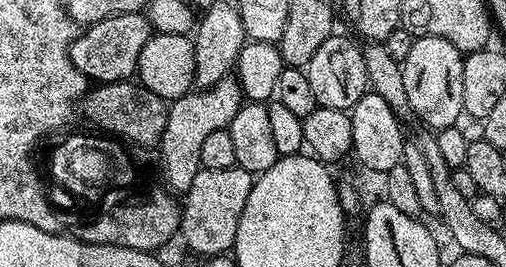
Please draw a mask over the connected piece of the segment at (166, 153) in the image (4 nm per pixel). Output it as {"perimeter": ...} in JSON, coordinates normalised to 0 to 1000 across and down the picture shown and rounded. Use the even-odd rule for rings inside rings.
{"perimeter":[[[451,288],[429,303],[413,333],[385,333],[332,397],[326,498],[310,539],[312,577],[322,596],[322,655],[328,697],[346,723],[366,723],[381,693],[381,663],[397,637],[397,543],[413,498],[447,483],[468,438],[468,408],[482,393],[480,337],[472,300]]]}

